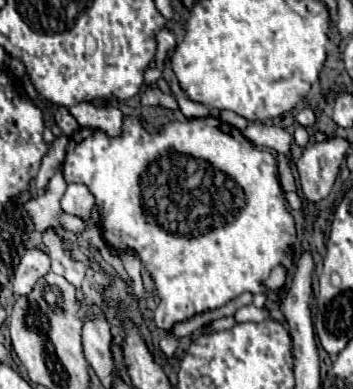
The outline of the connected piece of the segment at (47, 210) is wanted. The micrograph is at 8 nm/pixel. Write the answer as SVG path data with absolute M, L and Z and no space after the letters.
M55 173L53 179L47 185L47 193L41 197L33 197L31 200L23 203L22 208L26 214L28 223L33 225L35 231L39 233L45 231L47 227L55 229L65 229L73 233L81 233L87 225L101 223L101 215L97 211L97 206L92 210L92 216L89 221L79 219L77 215L67 215L61 211L61 195L65 191L67 183L61 173Z

